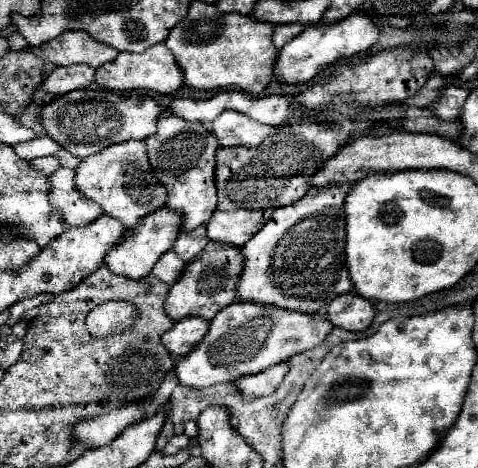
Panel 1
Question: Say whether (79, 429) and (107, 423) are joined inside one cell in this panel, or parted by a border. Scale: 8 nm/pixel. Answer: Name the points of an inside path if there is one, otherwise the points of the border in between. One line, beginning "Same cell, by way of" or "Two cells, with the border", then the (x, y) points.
Same cell, by way of (93, 429)

